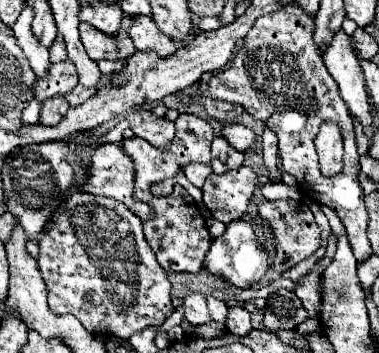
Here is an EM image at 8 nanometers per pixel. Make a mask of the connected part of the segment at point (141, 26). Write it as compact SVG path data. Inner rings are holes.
M134 16L128 36L132 38L136 50L158 50L160 56L170 56L178 50L176 42L170 36L162 34L154 20L148 16Z

